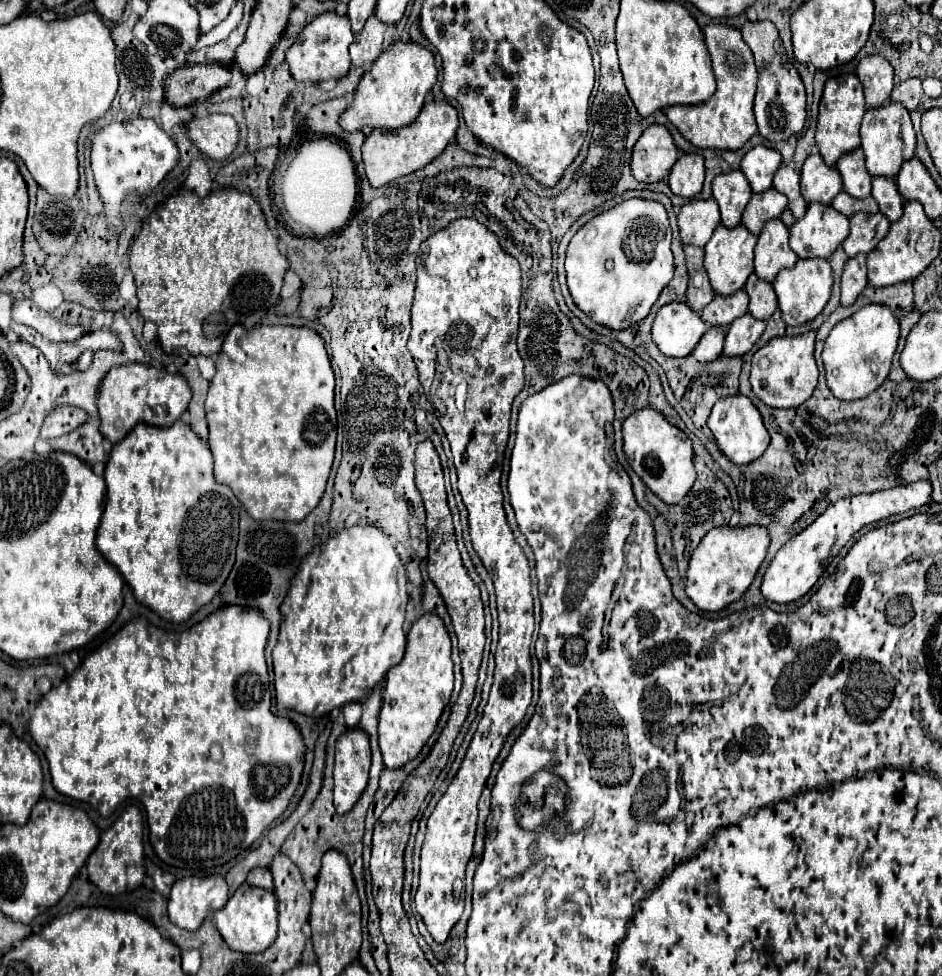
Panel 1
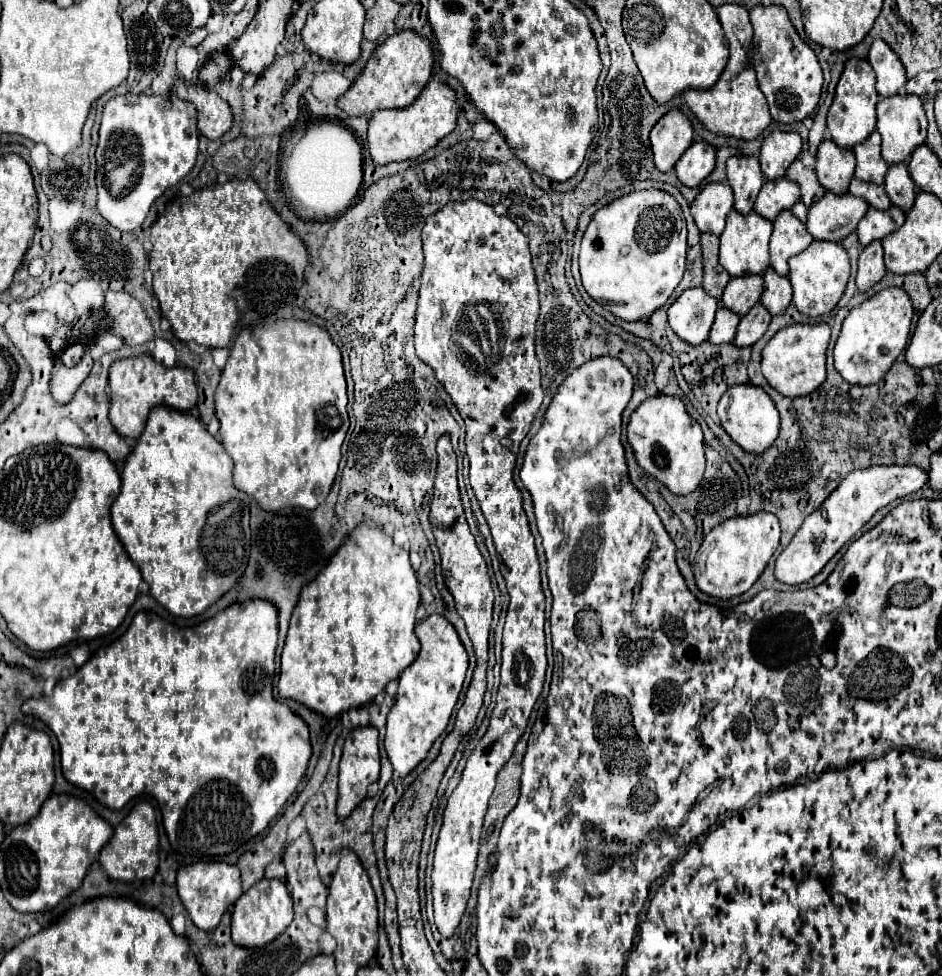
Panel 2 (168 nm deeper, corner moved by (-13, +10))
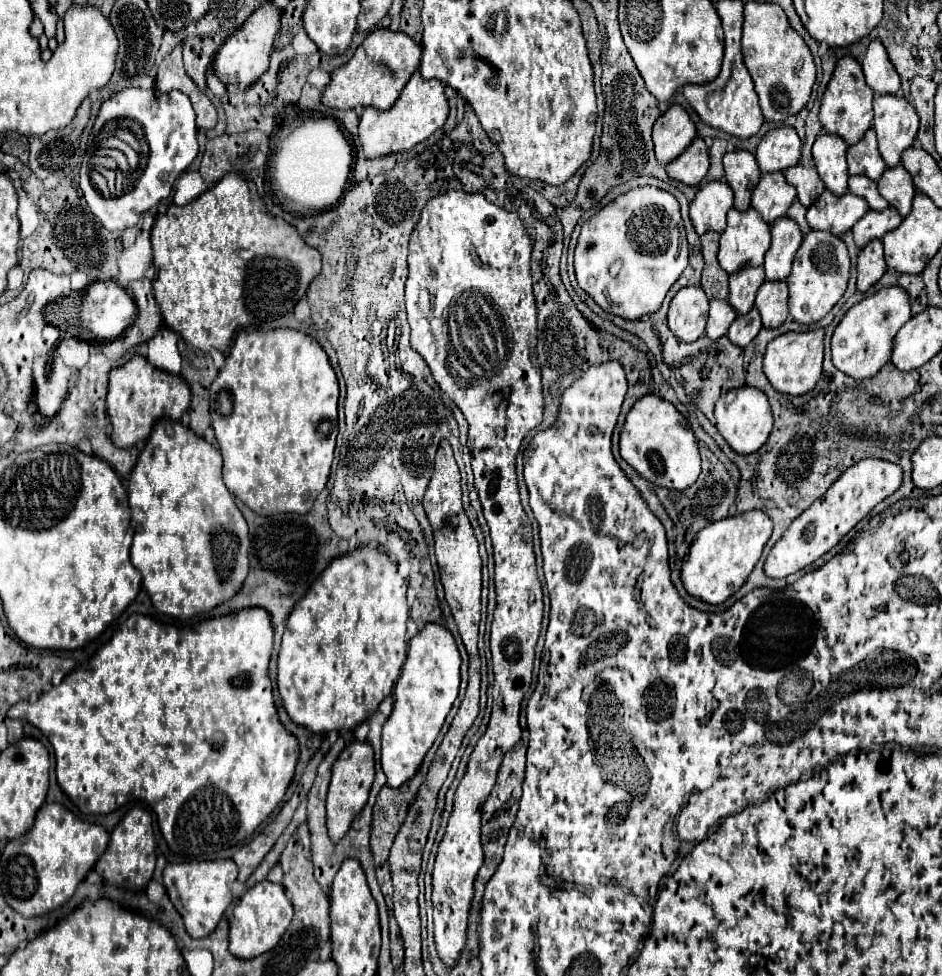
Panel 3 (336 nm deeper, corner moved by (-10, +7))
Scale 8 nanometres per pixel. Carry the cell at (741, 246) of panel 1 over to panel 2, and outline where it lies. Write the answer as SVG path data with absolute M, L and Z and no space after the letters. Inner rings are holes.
M735 210L727 216L727 226L721 234L721 250L719 264L729 272L729 276L749 276L763 274L769 266L769 238L773 232L773 224L755 212L739 214Z

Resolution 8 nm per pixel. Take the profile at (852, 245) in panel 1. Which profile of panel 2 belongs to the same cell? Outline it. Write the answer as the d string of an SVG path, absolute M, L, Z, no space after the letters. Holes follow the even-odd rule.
M869 206L867 214L863 216L863 220L857 226L859 242L867 246L873 240L881 240L887 234L899 230L903 226L903 220L905 220L905 212L897 206L891 206L889 210L877 210Z

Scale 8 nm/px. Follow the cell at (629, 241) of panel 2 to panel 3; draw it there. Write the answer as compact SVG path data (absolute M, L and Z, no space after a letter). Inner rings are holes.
M634 187L602 207L582 225L574 251L578 285L604 311L622 319L658 311L686 265L688 243L678 201L658 187Z

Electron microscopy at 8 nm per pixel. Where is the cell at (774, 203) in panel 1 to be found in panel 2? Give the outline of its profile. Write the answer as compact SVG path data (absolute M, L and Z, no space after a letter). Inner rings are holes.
M783 176L777 180L767 180L763 184L753 210L759 216L773 222L781 210L789 210L797 200L799 200L799 184Z

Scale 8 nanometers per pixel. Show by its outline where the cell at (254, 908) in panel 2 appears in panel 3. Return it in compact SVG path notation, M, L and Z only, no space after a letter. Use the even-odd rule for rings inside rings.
M262 881L248 889L238 905L234 907L234 917L230 921L230 945L228 951L238 959L254 959L266 951L270 951L292 921L292 903L284 895L284 887Z

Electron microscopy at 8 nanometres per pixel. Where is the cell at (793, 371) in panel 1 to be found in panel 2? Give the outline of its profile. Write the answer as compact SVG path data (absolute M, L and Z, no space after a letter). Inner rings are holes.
M791 324L781 328L763 348L761 370L767 382L783 396L807 396L825 382L829 324Z

